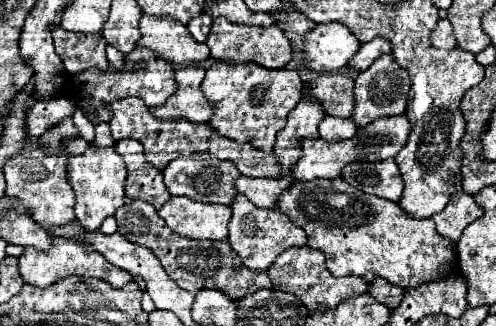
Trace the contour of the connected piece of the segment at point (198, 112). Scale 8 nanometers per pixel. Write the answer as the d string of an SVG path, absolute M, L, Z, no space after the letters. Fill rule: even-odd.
M186 66L176 70L178 90L168 98L168 102L160 108L152 108L152 112L160 118L190 118L190 122L208 122L214 116L212 102L200 90L206 70L202 66Z

